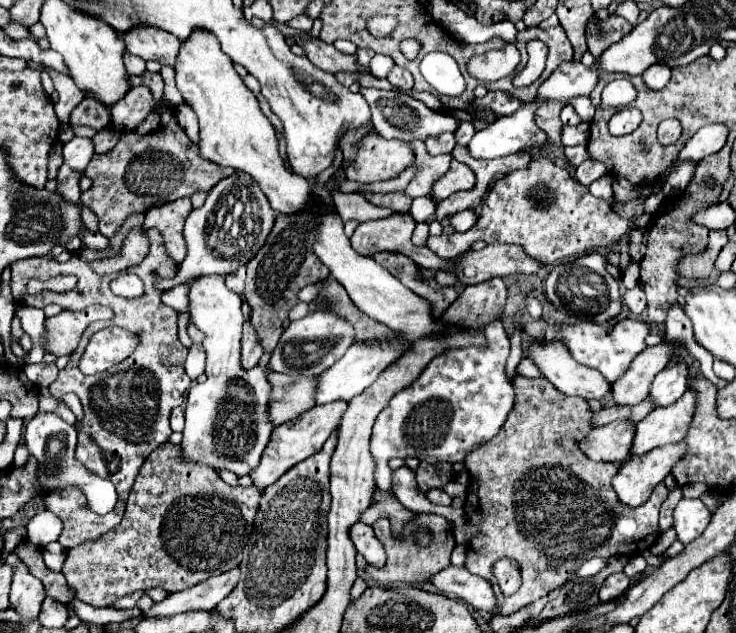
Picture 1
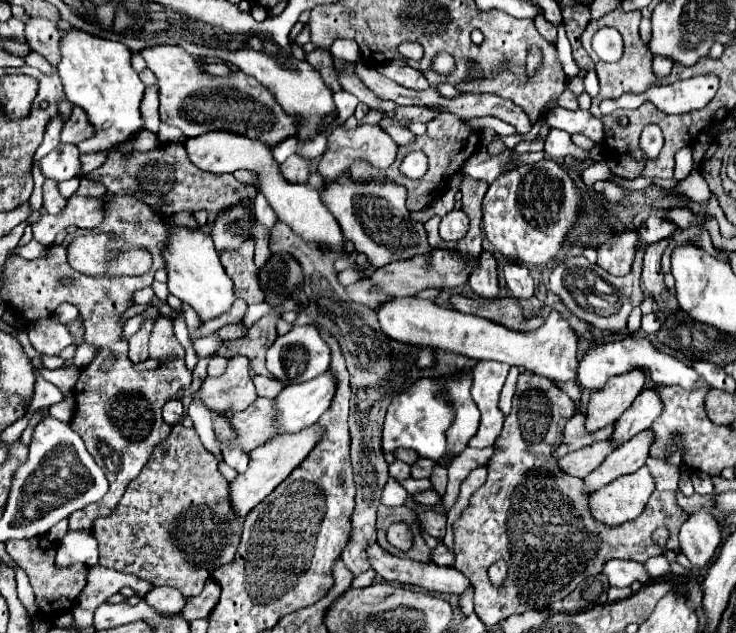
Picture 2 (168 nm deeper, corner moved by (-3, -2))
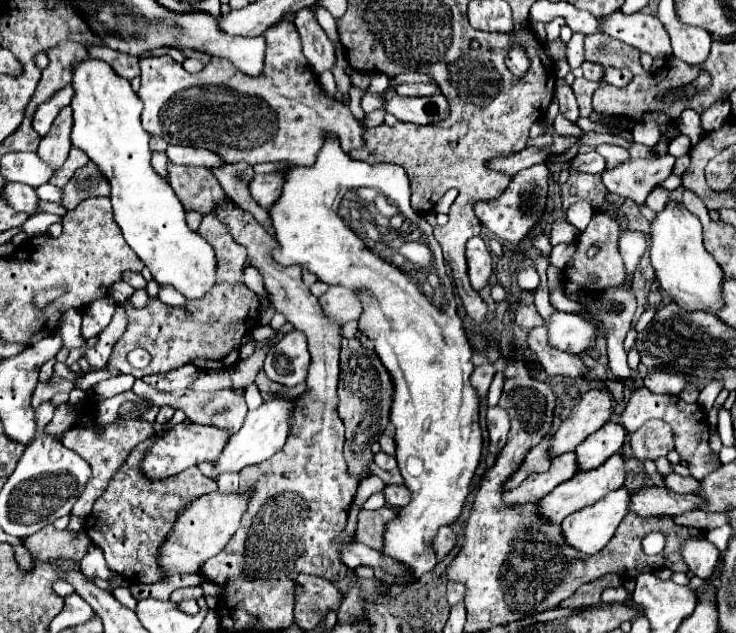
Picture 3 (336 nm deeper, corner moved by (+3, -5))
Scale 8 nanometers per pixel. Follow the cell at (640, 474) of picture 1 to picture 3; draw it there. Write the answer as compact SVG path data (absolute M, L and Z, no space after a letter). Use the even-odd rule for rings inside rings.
M623 485L623 487L615 489L615 491L611 491L609 495L601 497L597 503L593 503L589 507L583 507L583 509L575 511L573 515L569 515L561 523L565 541L569 541L569 545L577 547L585 555L595 555L597 551L601 551L609 543L609 539L617 531L619 523L623 521L623 517L629 513L629 507L631 507L631 491Z

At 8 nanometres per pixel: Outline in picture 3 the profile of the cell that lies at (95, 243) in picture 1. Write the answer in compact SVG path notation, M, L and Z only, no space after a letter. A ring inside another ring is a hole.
M7 183L5 185L5 199L17 209L27 215L37 215L39 213L39 197L37 191L29 185L23 183Z

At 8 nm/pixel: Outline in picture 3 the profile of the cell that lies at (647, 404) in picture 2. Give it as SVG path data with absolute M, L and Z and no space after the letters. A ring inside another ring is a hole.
M605 423L599 431L591 433L577 449L577 459L579 459L579 467L581 471L587 469L595 469L599 465L603 465L613 453L617 453L623 447L625 441L625 425L621 423Z

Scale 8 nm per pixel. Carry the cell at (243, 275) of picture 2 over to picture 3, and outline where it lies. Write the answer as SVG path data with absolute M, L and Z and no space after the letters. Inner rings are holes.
M205 215L197 233L205 241L209 241L209 245L215 249L215 255L217 255L217 283L215 283L213 291L209 295L205 295L205 299L187 301L187 305L181 307L181 309L169 307L169 305L161 303L159 299L149 299L147 307L143 307L143 309L133 309L129 303L125 303L127 315L129 315L129 327L123 333L123 337L113 345L113 350L108 361L111 367L116 367L121 373L131 373L131 375L135 375L139 379L139 377L151 375L151 373L167 373L167 371L173 371L173 369L177 369L181 365L187 365L187 363L193 363L195 367L199 367L203 371L209 371L209 369L227 369L227 367L231 367L239 359L239 357L227 357L227 355L235 353L239 349L241 337L251 327L255 327L257 321L259 321L259 299L243 283L243 273L241 273L243 263L247 261L247 251L245 251L245 247L241 243L237 243L233 239L233 235L229 233L229 227L217 215ZM135 347L147 349L151 353L151 363L145 369L133 369L127 363L127 353L133 351Z

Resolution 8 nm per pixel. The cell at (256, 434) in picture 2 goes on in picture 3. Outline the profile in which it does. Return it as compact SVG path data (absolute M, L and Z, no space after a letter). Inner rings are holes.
M183 423L175 425L161 441L157 441L147 451L147 457L143 461L143 471L151 479L157 479L157 477L169 477L169 475L181 473L181 471L195 467L199 463L217 463L221 451L229 443L229 439L231 439L231 433L223 431L219 427L203 427L203 425L185 427Z

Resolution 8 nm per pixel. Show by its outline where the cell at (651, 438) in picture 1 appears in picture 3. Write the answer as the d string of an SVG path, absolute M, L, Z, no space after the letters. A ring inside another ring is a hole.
M617 453L617 455L611 455L601 467L597 467L593 471L581 471L573 479L569 479L565 483L561 483L559 487L555 487L549 495L545 495L539 501L539 513L543 517L547 517L549 521L553 521L553 523L561 523L573 511L579 511L587 505L593 505L595 499L605 497L609 491L619 489L623 483L625 483L625 459L623 459L621 453Z

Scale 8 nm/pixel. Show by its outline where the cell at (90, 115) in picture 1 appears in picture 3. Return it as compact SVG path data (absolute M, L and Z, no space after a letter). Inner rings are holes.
M63 107L51 125L51 131L39 143L37 153L47 163L53 163L53 169L61 167L65 163L69 151L71 151L71 139L69 139L69 127L71 125L73 125L71 111L69 111L69 107Z

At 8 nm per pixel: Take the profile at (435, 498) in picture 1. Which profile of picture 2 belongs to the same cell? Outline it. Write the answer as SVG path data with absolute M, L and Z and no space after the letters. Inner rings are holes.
M423 490L423 492L413 494L413 500L419 502L419 504L423 504L423 506L433 506L439 500L439 496L437 496L435 490Z

